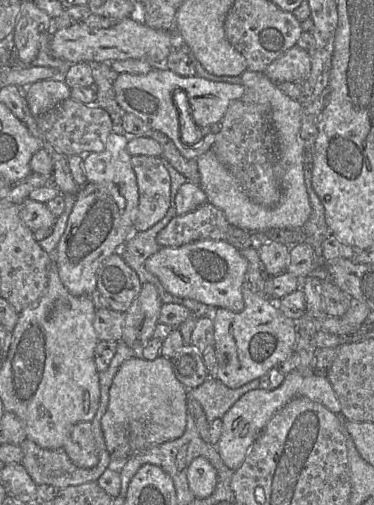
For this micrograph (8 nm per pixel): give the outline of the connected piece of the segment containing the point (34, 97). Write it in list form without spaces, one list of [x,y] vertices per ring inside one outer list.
[[[40,80],[23,89],[28,106],[38,118],[70,97],[71,88],[64,80]]]

